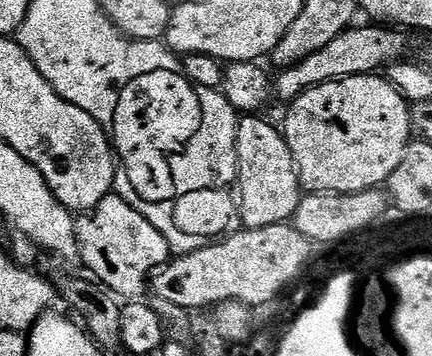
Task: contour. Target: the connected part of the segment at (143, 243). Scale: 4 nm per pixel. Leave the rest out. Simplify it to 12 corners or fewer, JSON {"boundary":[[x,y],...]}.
{"boundary":[[106,196],[75,221],[78,259],[135,298],[169,245],[138,207]]}

